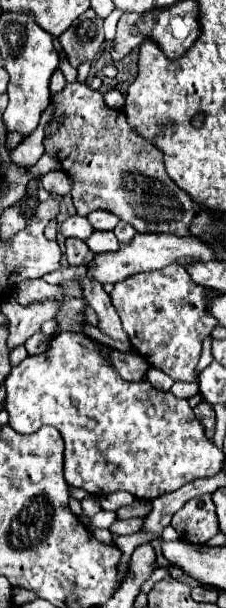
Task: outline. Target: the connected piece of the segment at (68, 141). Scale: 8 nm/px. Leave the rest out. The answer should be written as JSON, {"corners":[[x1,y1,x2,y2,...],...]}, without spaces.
{"corners":[[69,83,61,93,53,97,55,103,55,119,63,117,63,125,57,133,45,139,45,151,55,153,61,161,61,167,73,181,71,197,73,205,77,209,77,215,89,215,91,211,105,209,113,215,117,215,121,221,133,225,139,233,173,233,173,235,191,235,189,227,193,223,193,217,197,209,193,209,193,201,189,195,185,195,177,185,173,185,171,177,165,173,163,165,163,153,149,145,143,137,135,135,133,129,129,129,129,123,125,123,125,113,115,111,107,107,103,93,91,91,83,83]]}

